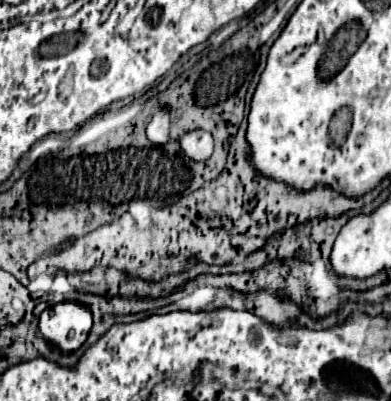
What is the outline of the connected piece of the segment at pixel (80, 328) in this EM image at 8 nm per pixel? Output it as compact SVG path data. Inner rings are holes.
M62 301L40 315L40 333L62 351L78 349L92 327L92 311L80 301Z

